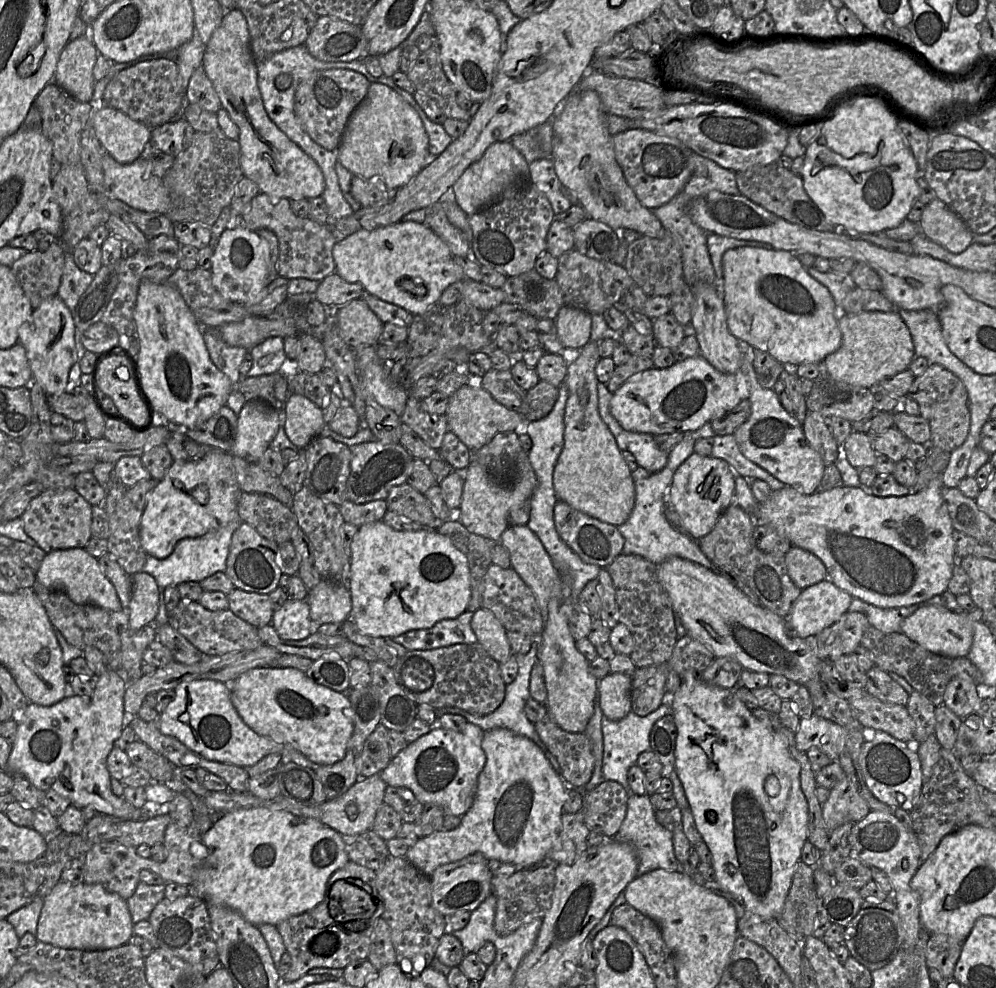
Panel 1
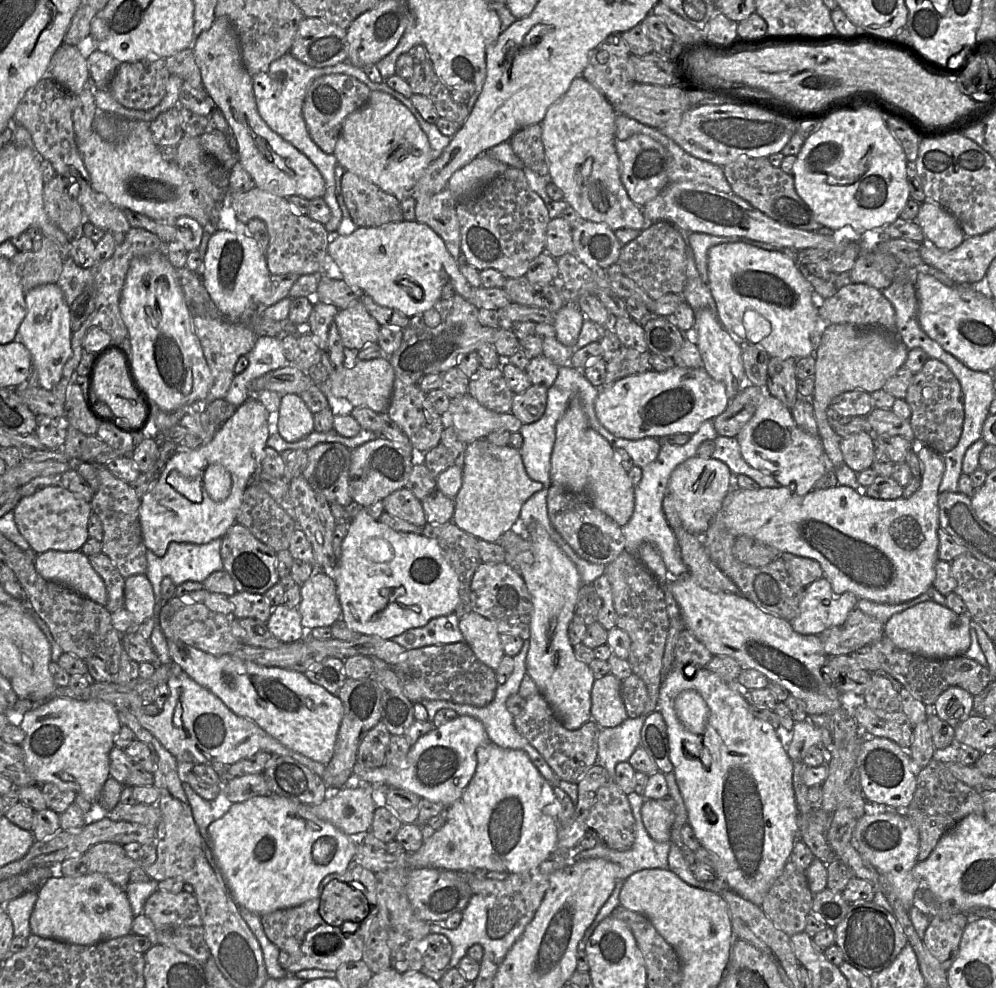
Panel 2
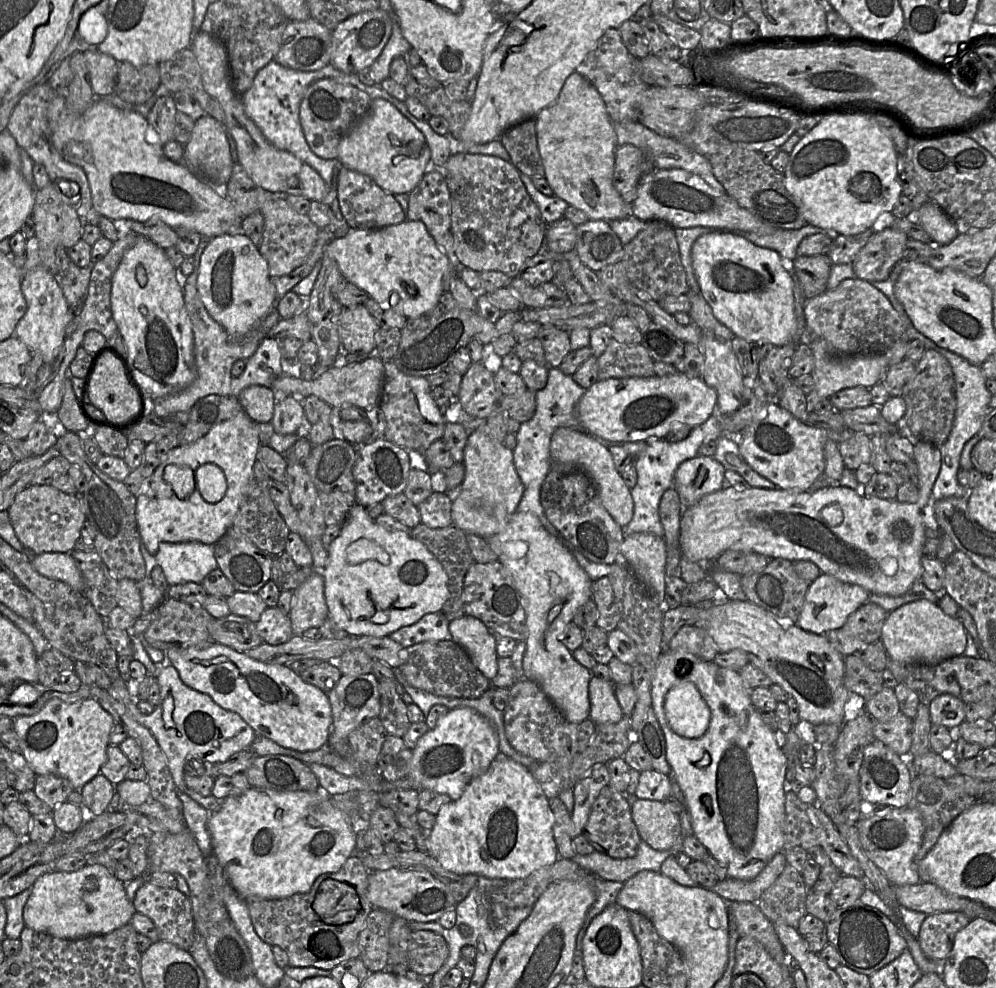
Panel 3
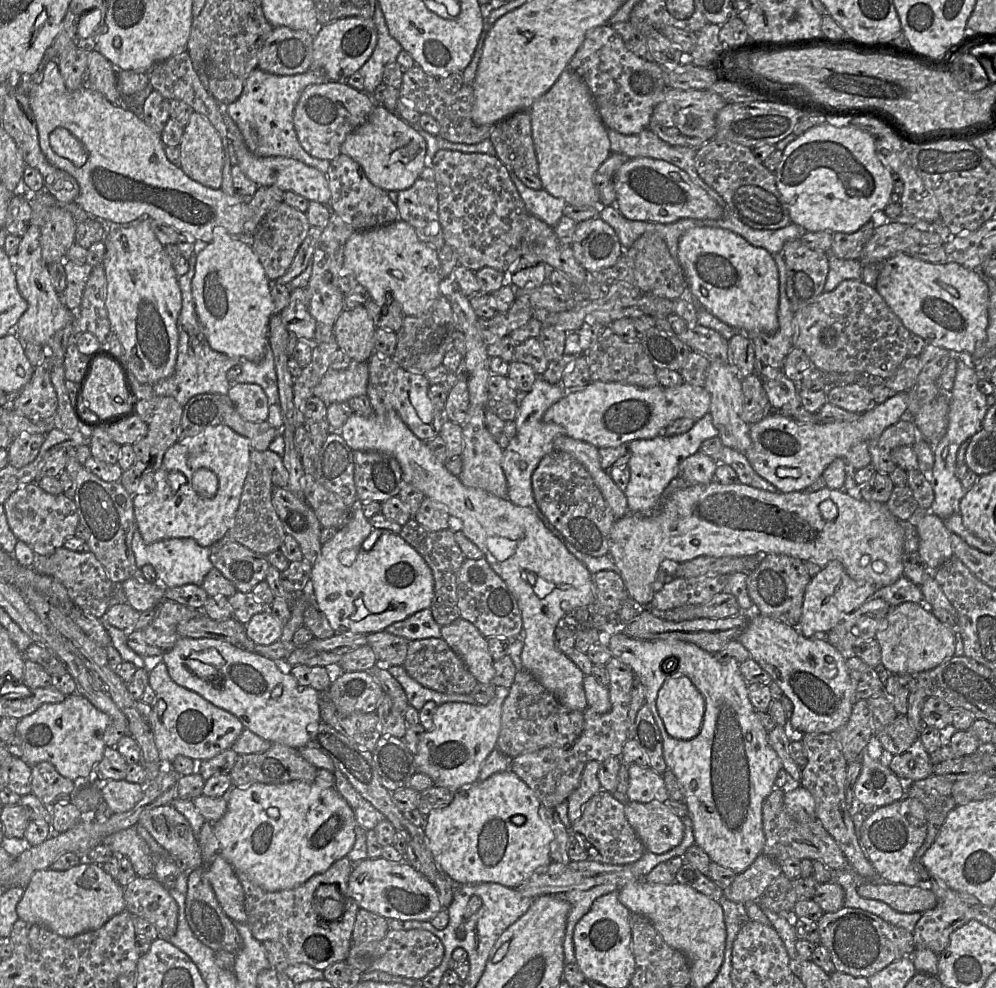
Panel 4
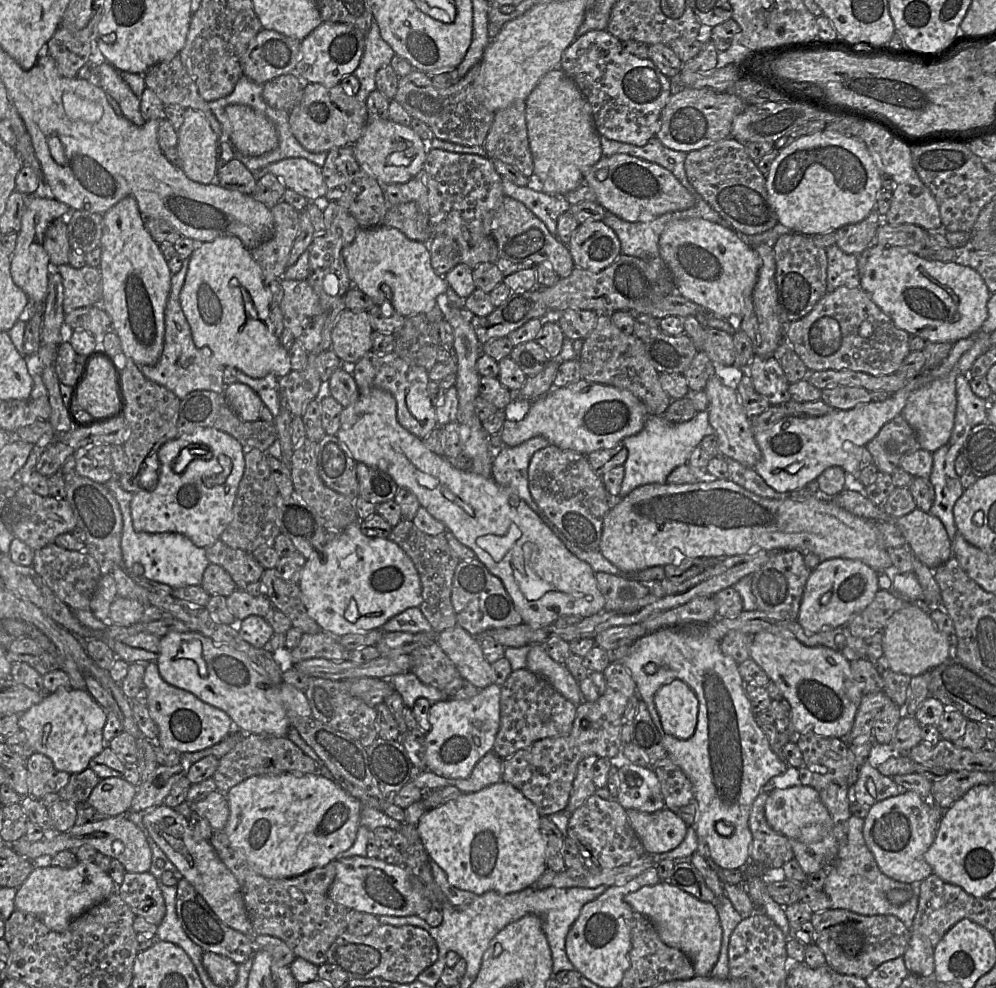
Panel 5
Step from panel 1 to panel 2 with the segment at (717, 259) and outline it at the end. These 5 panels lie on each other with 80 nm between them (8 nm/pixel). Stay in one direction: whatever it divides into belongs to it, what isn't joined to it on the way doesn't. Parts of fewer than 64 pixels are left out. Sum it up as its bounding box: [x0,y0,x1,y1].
[686,232,802,284]

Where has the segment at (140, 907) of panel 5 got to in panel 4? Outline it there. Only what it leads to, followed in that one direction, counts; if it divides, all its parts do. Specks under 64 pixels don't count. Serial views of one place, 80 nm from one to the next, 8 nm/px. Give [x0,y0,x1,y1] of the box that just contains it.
[123,876,179,939]

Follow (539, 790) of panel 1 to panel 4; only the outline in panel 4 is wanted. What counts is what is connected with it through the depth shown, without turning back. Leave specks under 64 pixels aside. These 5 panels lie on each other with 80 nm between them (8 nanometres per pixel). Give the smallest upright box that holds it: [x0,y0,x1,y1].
[424,769,552,888]

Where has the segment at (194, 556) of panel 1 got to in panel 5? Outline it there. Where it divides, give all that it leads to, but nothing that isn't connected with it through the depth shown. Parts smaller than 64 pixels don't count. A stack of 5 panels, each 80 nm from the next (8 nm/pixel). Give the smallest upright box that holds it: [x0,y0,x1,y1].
[105,477,210,589]

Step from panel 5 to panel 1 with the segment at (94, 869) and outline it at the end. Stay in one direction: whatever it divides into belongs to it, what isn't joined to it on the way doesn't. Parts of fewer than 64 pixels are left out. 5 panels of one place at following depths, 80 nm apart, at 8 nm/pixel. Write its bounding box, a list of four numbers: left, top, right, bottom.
[35,881,134,951]

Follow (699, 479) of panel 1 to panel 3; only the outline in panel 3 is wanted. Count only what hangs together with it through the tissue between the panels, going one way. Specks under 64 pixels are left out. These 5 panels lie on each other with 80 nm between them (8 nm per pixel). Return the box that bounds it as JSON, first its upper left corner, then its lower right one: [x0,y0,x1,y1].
[673,455,729,513]

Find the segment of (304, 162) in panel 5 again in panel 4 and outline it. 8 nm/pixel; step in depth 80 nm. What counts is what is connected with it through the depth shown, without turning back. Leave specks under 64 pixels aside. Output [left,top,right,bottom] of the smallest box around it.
[219,104,331,205]

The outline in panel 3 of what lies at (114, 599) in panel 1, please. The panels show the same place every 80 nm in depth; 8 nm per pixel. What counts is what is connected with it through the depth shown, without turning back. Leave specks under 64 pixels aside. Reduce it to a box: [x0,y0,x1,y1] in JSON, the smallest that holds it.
[32,553,85,593]

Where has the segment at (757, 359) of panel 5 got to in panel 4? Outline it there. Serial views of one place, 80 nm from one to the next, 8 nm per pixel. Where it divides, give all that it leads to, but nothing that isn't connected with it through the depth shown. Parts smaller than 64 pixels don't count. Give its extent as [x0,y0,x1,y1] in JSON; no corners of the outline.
[759,367,801,410]

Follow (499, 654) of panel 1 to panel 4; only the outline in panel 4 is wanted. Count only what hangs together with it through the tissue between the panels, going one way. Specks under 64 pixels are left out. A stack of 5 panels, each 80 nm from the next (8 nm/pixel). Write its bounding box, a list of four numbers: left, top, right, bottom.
[441,618,495,684]

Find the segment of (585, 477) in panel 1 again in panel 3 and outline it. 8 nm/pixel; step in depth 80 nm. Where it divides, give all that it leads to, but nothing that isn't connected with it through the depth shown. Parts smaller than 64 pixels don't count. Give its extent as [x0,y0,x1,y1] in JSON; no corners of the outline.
[550,427,633,527]

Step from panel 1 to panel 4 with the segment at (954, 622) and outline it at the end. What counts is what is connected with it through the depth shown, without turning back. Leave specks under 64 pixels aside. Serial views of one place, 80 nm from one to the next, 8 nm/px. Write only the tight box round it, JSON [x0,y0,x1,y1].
[875,602,955,675]

